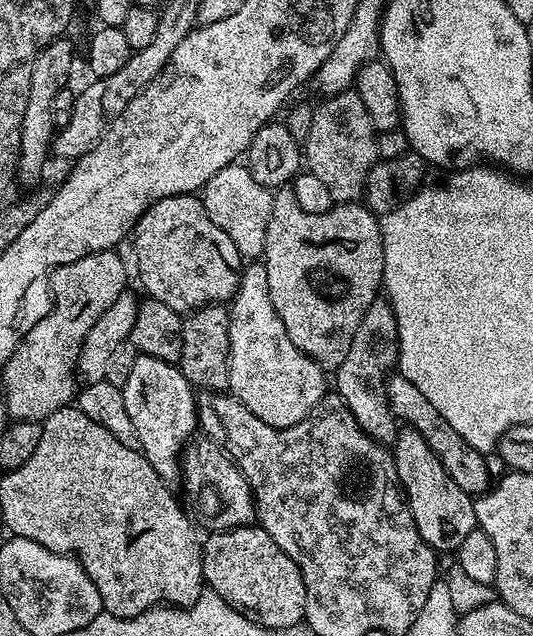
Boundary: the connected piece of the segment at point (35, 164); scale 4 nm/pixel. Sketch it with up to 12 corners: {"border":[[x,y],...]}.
{"border":[[66,36],[39,50],[21,123],[18,184],[35,187],[53,153],[53,98],[68,88]]}

